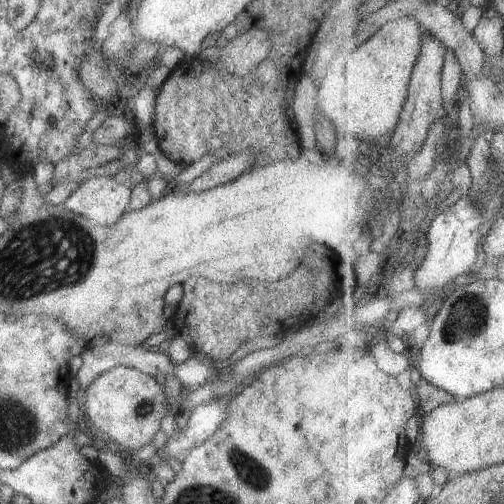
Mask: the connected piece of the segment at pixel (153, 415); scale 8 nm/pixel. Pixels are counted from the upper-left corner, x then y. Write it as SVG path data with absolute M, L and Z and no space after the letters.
M117 365L98 377L91 379L89 386L84 392L85 414L82 416L84 425L88 431L98 433L102 437L108 437L111 443L125 453L132 455L137 448L151 443L155 433L160 430L159 422L172 409L164 395L162 384L158 384L151 374L147 374L133 367Z

